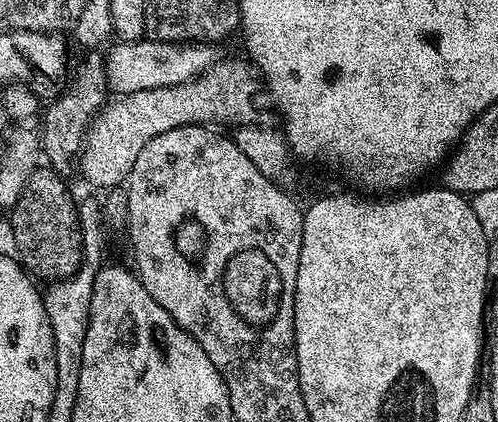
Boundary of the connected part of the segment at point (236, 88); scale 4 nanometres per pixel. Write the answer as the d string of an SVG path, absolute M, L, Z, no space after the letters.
M219 61L189 83L136 91L114 98L114 103L113 100L106 102L93 119L79 156L79 167L81 163L86 181L104 189L120 188L129 178L139 149L159 137L159 133L167 133L167 129L217 125L213 123L233 123L234 128L260 124L257 94L263 91L263 80L248 62L245 63Z

